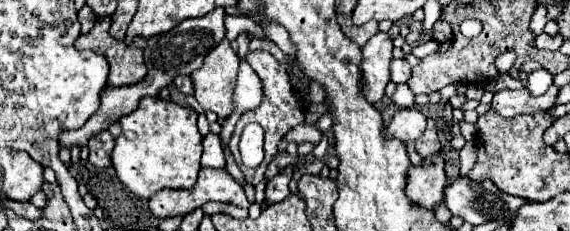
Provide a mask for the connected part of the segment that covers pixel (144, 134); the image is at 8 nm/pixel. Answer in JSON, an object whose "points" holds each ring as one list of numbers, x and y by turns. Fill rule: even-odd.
{"points":[[144,98,138,110,122,116,118,122,122,134,116,138,112,166,124,186,140,198,150,198,164,188,192,188,202,156,202,134,196,126,198,114,174,102]]}

